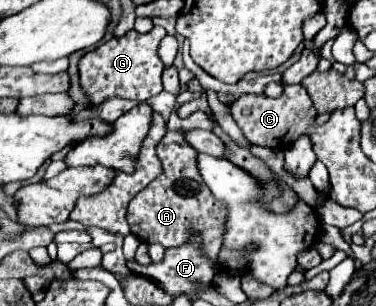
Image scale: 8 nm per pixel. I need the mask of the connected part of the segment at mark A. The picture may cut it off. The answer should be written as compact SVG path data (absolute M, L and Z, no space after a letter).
M167 132L163 142L157 146L157 156L161 160L163 172L159 174L161 178L155 178L147 188L143 188L129 204L127 208L127 220L131 226L131 234L135 234L141 242L159 242L165 248L181 246L187 242L189 232L197 230L197 234L203 238L205 254L209 258L217 258L221 250L221 240L223 240L223 226L227 224L227 210L223 210L223 202L213 198L211 190L205 186L199 170L197 170L197 152L185 142L183 138L185 132Z

